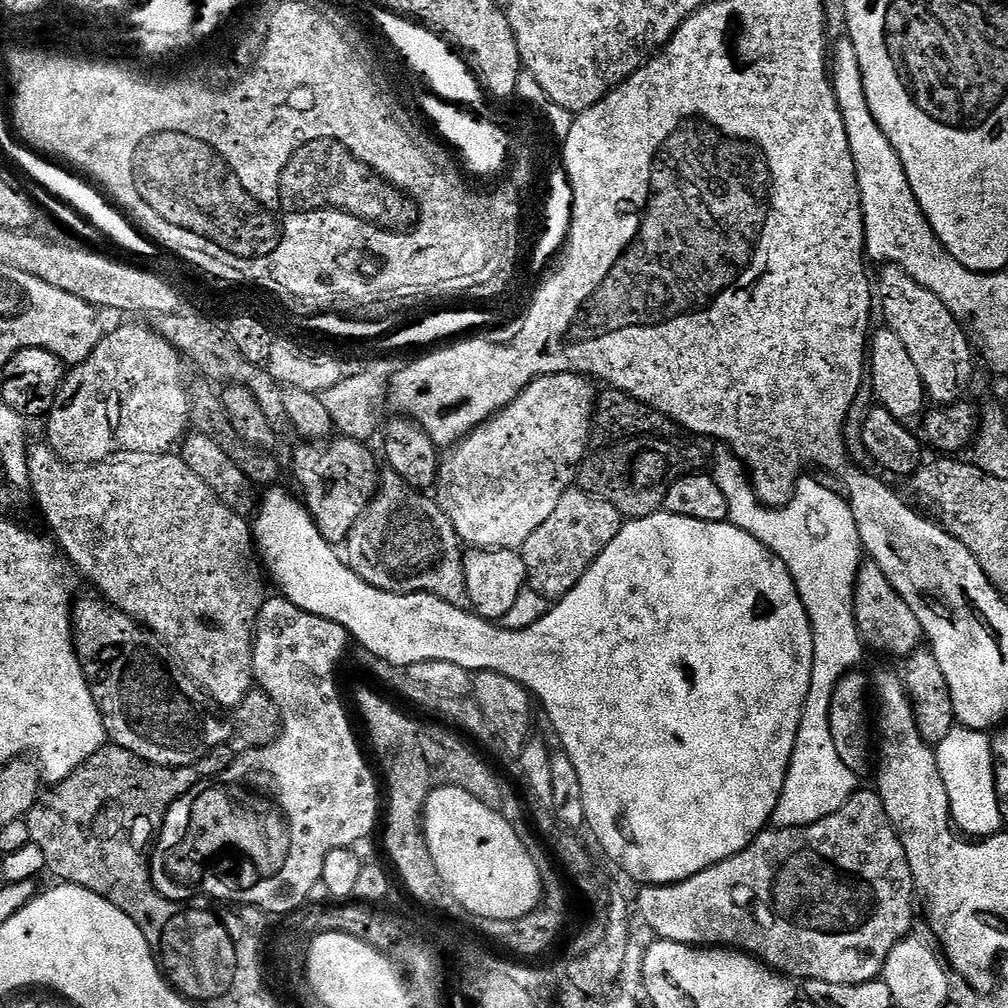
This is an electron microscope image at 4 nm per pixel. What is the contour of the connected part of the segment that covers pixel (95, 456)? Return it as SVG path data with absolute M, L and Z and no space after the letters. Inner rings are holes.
M121 323L100 339L86 362L75 365L65 375L56 403L46 416L47 443L68 464L103 464L121 454L163 456L171 453L190 428L192 404L189 385L184 384L184 364L186 360L180 351L147 323Z

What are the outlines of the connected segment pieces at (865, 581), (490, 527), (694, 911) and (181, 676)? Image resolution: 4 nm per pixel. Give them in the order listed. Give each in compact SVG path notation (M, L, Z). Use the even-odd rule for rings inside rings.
M873 562L861 563L856 579L856 625L860 631L860 639L869 649L877 648L880 652L889 652L890 655L901 658L912 655L925 639L914 610L906 606L898 590L890 586L886 574Z
M578 372L540 376L487 424L472 431L441 463L438 503L450 518L461 541L472 550L520 550L526 538L554 514L558 498L573 487L578 469L590 448L592 413L598 399L589 377Z
M857 790L837 812L822 818L816 824L809 824L807 828L776 828L762 831L752 839L750 846L746 846L746 850L702 870L702 874L696 874L677 884L649 884L641 887L640 897L634 900L634 908L635 911L636 908L640 911L640 916L644 919L645 926L653 932L653 937L679 944L723 946L743 950L749 956L763 960L769 968L775 968L777 972L797 982L821 980L835 984L861 984L875 980L883 973L890 950L894 950L896 943L911 933L908 931L912 928L912 888L914 892L914 881L906 850L902 846L900 835L894 830L886 814L886 806L879 792Z
M95 598L96 600L79 600L74 604L72 614L72 641L76 644L76 653L80 659L80 665L84 671L84 676L88 679L88 685L91 688L91 696L95 700L95 704L99 708L99 712L103 716L104 731L111 743L118 747L130 750L132 754L138 755L144 761L149 761L151 764L164 765L167 768L185 768L191 764L197 764L199 760L205 759L215 748L223 748L229 743L228 739L233 739L234 724L231 719L226 717L225 709L221 708L203 688L200 688L196 683L188 677L184 667L180 665L179 660L172 655L171 650L165 646L164 641L149 632L144 625L139 624L136 620L131 620L125 612L120 612L113 604L109 604L103 598Z

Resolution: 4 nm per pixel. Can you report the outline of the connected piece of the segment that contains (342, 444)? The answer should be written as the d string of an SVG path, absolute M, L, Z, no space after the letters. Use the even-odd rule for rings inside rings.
M332 438L323 446L316 442L301 445L292 456L292 464L296 467L296 480L304 490L303 503L322 538L334 546L343 545L354 526L371 508L376 489L380 487L382 468L376 465L375 454L362 440Z

